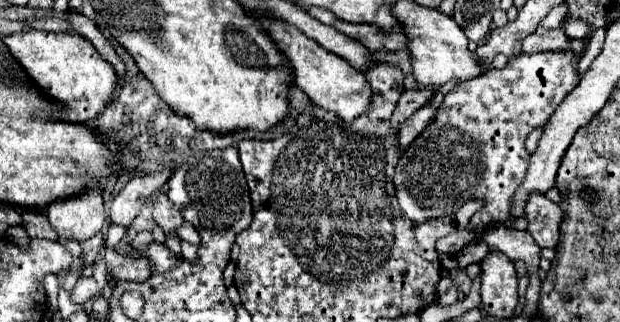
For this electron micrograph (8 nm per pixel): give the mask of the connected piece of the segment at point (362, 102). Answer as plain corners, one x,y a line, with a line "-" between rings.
260,17
260,21
262,21
262,27
266,29
266,33
272,33
272,39
276,39
278,47
290,59
290,67
294,67
292,69
294,85
300,87
312,99
314,105
336,113
344,121
354,121
356,117
360,117
362,113
368,111
368,105
372,105
372,101
370,101
372,87
368,87
366,75
362,71
356,71
342,57
324,49
322,45
318,45
316,41
306,37
300,29
284,23
284,21
268,19
268,17

